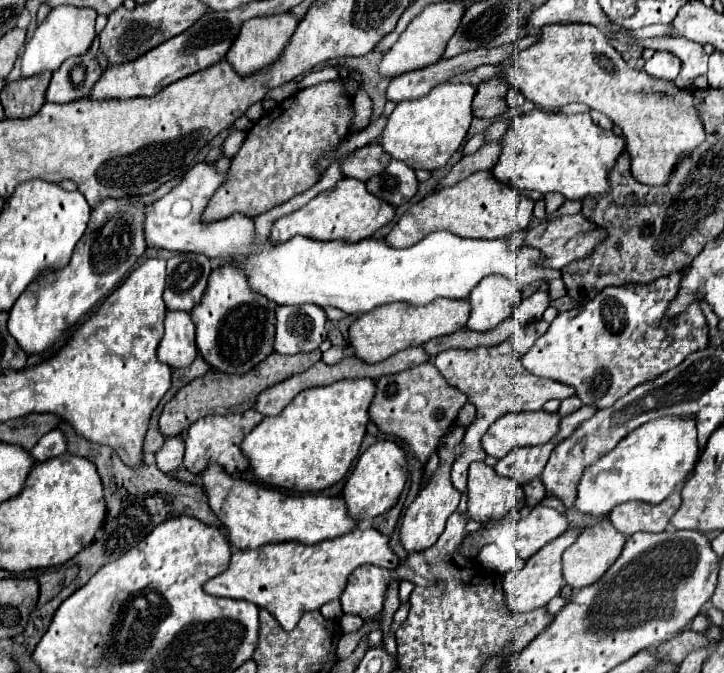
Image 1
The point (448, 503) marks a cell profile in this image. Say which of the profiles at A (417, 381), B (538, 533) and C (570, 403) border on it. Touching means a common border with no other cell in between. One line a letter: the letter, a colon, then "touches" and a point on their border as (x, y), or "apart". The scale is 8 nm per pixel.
A: touches (445, 435)
B: apart
C: apart

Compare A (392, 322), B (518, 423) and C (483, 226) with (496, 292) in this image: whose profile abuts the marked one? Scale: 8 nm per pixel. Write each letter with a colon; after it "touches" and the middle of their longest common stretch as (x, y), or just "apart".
A: touches (468, 312)
B: apart
C: apart

